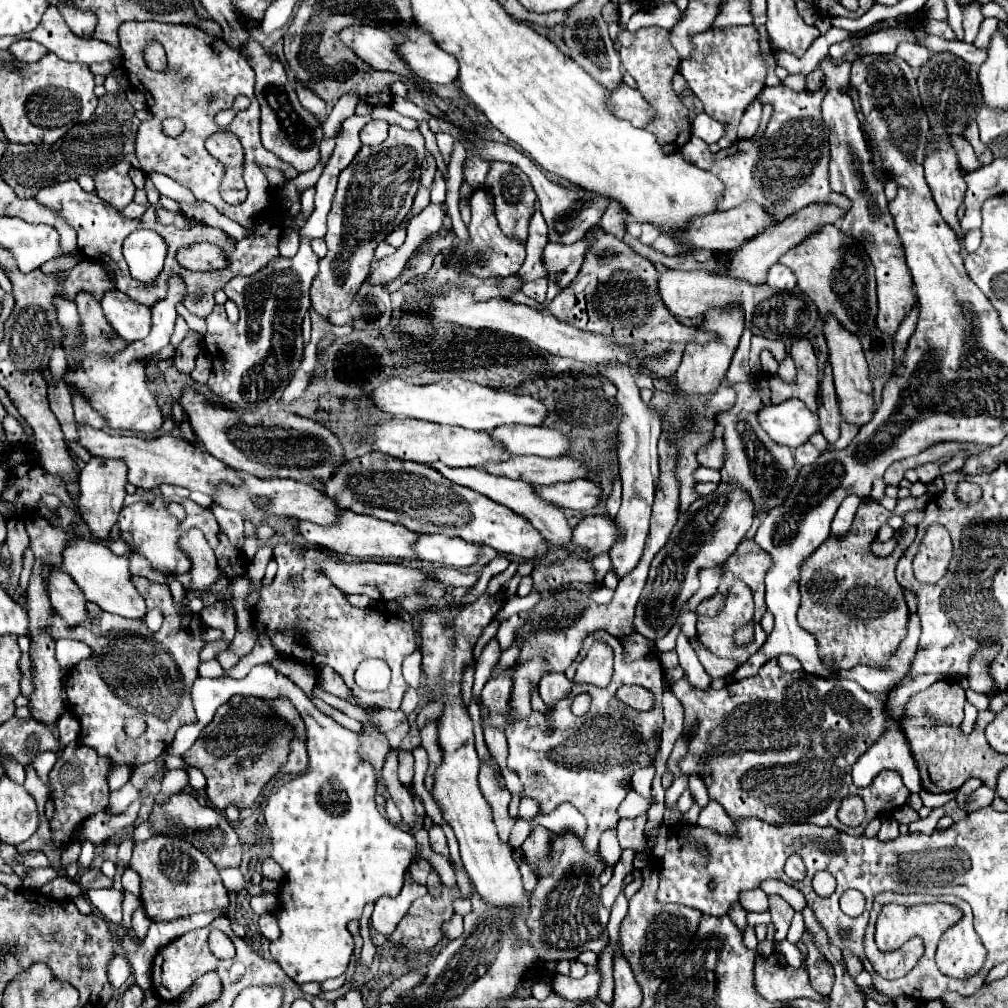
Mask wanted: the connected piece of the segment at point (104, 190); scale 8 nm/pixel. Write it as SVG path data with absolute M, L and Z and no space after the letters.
M120 160L118 164L108 166L100 172L96 172L96 176L94 176L96 194L104 202L112 204L116 210L124 210L132 202L134 192L136 192L136 186L130 180L128 170L130 170L130 162Z

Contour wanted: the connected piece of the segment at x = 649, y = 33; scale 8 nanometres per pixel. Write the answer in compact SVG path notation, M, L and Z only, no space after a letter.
M650 26L638 32L622 30L618 36L620 42L620 58L626 72L638 82L640 94L654 106L656 122L648 124L648 130L656 136L656 140L664 146L664 150L678 150L682 148L692 134L690 124L690 110L684 106L682 98L672 90L672 76L678 70L680 56L670 44L670 30Z

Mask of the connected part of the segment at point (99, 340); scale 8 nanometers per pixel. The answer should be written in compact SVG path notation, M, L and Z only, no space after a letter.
M80 290L78 296L74 298L74 302L80 310L80 318L82 318L82 326L84 326L84 334L86 334L84 350L116 352L116 350L122 350L124 346L128 346L128 342L120 342L120 338L116 338L112 334L112 326L108 326L108 322L104 322L100 304L96 302L96 298L92 294Z

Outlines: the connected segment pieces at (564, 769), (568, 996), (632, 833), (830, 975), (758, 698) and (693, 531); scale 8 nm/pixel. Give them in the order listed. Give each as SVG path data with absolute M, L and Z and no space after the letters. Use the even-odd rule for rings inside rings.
M598 630L596 634L588 636L584 640L584 646L576 658L576 662L566 670L566 676L570 680L574 680L574 672L576 672L576 664L580 660L584 660L584 656L588 654L588 650L592 648L594 642L604 642L614 650L614 674L612 674L612 682L608 688L596 688L596 686L588 686L588 684L574 684L572 692L582 694L588 692L592 698L590 710L584 716L574 716L570 710L570 700L560 700L552 710L550 710L550 718L544 718L540 712L532 712L532 716L526 718L526 722L514 722L512 726L506 728L506 736L508 736L508 766L520 776L522 784L524 784L524 792L522 796L532 796L540 802L540 812L548 814L552 812L560 802L570 802L572 806L576 806L588 820L588 832L584 836L584 846L588 846L588 850L598 850L598 840L602 836L602 832L606 828L614 828L618 824L618 804L622 802L622 798L628 794L626 788L622 788L622 780L628 774L634 774L638 768L644 768L648 764L652 764L654 754L658 752L658 742L654 740L656 732L662 730L662 666L658 658L640 658L636 662L624 662L622 656L622 646L620 640L610 636L604 630ZM620 686L644 686L646 690L650 690L654 694L654 706L648 712L638 712L628 708L626 704L616 700L616 690ZM530 774L538 774L540 776L540 786L534 788L534 782L530 778Z
M590 968L588 974L580 980L574 980L570 976L562 976L556 972L554 978L550 980L550 988L554 994L558 994L564 1000L588 1000L598 994L600 972L598 968Z
M640 816L634 820L620 820L620 824L618 824L620 848L636 848L636 850L644 852L646 850L646 842L642 840L644 824L646 824L646 816Z
M804 932L802 940L806 942L808 946L808 976L810 976L810 982L812 982L812 988L816 992L820 992L822 996L828 996L830 990L832 990L832 984L834 984L834 970L830 966L830 962L818 952L818 948L814 946L812 942L812 934L810 932Z
M772 660L758 674L720 690L698 690L682 678L672 684L672 694L684 706L684 732L696 724L688 754L678 762L680 774L700 776L710 800L722 804L734 822L758 818L776 826L816 824L862 836L872 818L890 816L908 802L900 774L886 770L870 786L858 788L860 796L880 800L876 810L866 802L866 820L858 828L848 828L836 818L840 800L852 788L850 768L884 734L888 718L882 700L852 680L784 672ZM810 788L834 788L834 802Z
M724 482L710 496L698 498L688 512L680 514L668 544L660 554L656 554L650 576L644 586L644 594L636 606L634 616L634 632L646 636L650 642L664 638L668 630L674 626L674 618L680 614L682 606L698 592L700 580L698 570L720 566L728 556L732 556L738 544L744 540L746 532L752 524L752 504L748 502L748 494L742 494L738 486L728 486Z

